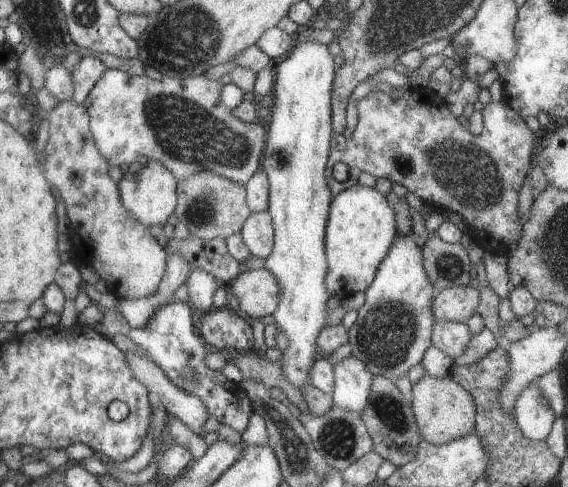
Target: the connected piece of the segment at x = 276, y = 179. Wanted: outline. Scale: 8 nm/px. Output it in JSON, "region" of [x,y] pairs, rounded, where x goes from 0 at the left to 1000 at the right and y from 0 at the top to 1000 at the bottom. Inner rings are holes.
{"region":[[[523,84],[521,94],[516,103],[512,103],[512,109],[507,115],[493,119],[486,125],[486,131],[479,144],[481,172],[477,185],[482,195],[482,214],[477,222],[479,242],[475,244],[474,261],[468,263],[468,300],[465,302],[460,326],[460,349],[467,353],[472,372],[472,427],[468,431],[475,437],[477,454],[482,466],[482,497],[479,499],[479,513],[477,520],[468,528],[463,542],[465,548],[477,559],[477,565],[486,569],[488,581],[491,583],[493,616],[488,624],[488,630],[484,632],[484,639],[479,643],[479,649],[481,659],[484,659],[484,667],[489,671],[489,680],[498,680],[507,696],[507,710],[495,727],[491,745],[496,749],[496,764],[505,776],[505,782],[509,782],[516,795],[530,799],[530,803],[540,789],[546,786],[542,776],[542,762],[548,754],[548,747],[555,741],[555,735],[551,737],[555,731],[556,713],[555,694],[558,692],[562,678],[569,671],[574,647],[579,645],[579,641],[576,643],[572,639],[572,622],[581,606],[574,600],[574,589],[570,583],[570,569],[576,556],[574,524],[570,513],[570,474],[585,400],[574,374],[570,347],[581,308],[581,285],[586,273],[581,242],[581,191],[592,133],[593,131],[586,127],[583,113],[579,113],[576,105],[576,92],[567,92],[548,84],[537,88],[526,88]]]}

